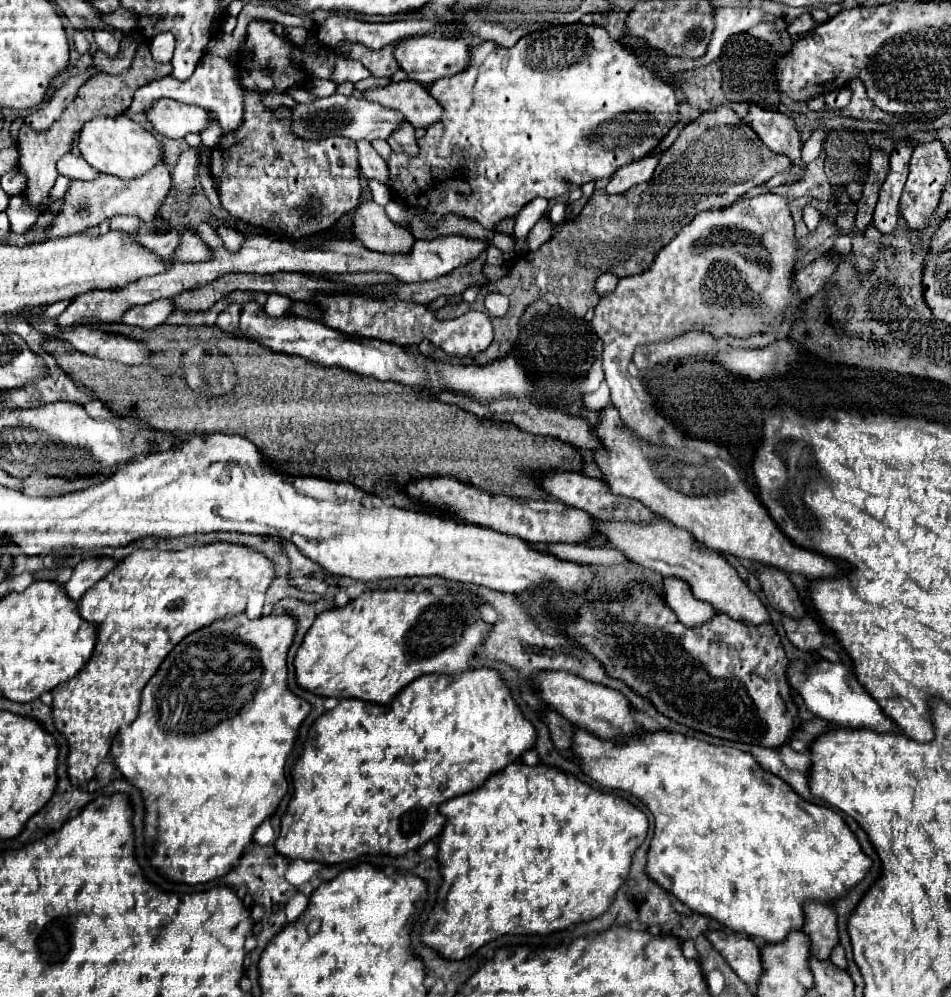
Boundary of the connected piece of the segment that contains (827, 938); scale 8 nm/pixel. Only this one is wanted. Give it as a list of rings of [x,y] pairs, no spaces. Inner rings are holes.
[[[804,903],[802,931],[810,937],[810,953],[820,961],[826,961],[830,957],[832,947],[838,943],[834,909],[826,909],[824,903]]]

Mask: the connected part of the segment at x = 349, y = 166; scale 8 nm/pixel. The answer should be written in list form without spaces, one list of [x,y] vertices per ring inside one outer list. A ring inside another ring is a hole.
[[[250,91],[242,99],[242,125],[236,131],[222,133],[210,151],[210,173],[216,179],[218,197],[234,219],[298,240],[332,229],[342,215],[358,207],[362,185],[360,173],[356,175],[360,165],[354,141],[340,137],[314,143],[298,141],[290,133],[290,111],[286,107],[278,113],[268,111],[260,103],[258,93]],[[310,197],[320,201],[320,208],[315,212],[306,210]]]

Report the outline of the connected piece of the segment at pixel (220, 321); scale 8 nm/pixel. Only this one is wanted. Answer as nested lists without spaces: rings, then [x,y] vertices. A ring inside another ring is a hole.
[[[230,303],[230,307],[220,313],[220,317],[216,319],[216,325],[224,331],[224,333],[232,333],[234,337],[242,337],[240,329],[238,329],[238,319],[240,319],[240,307]]]

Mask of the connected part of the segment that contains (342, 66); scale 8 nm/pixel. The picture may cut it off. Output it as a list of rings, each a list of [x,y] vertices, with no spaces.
[[[336,57],[334,63],[334,71],[332,71],[332,81],[334,83],[358,83],[362,79],[370,77],[370,71],[366,67],[360,65],[360,61],[352,61],[352,59],[344,59],[344,57]]]

